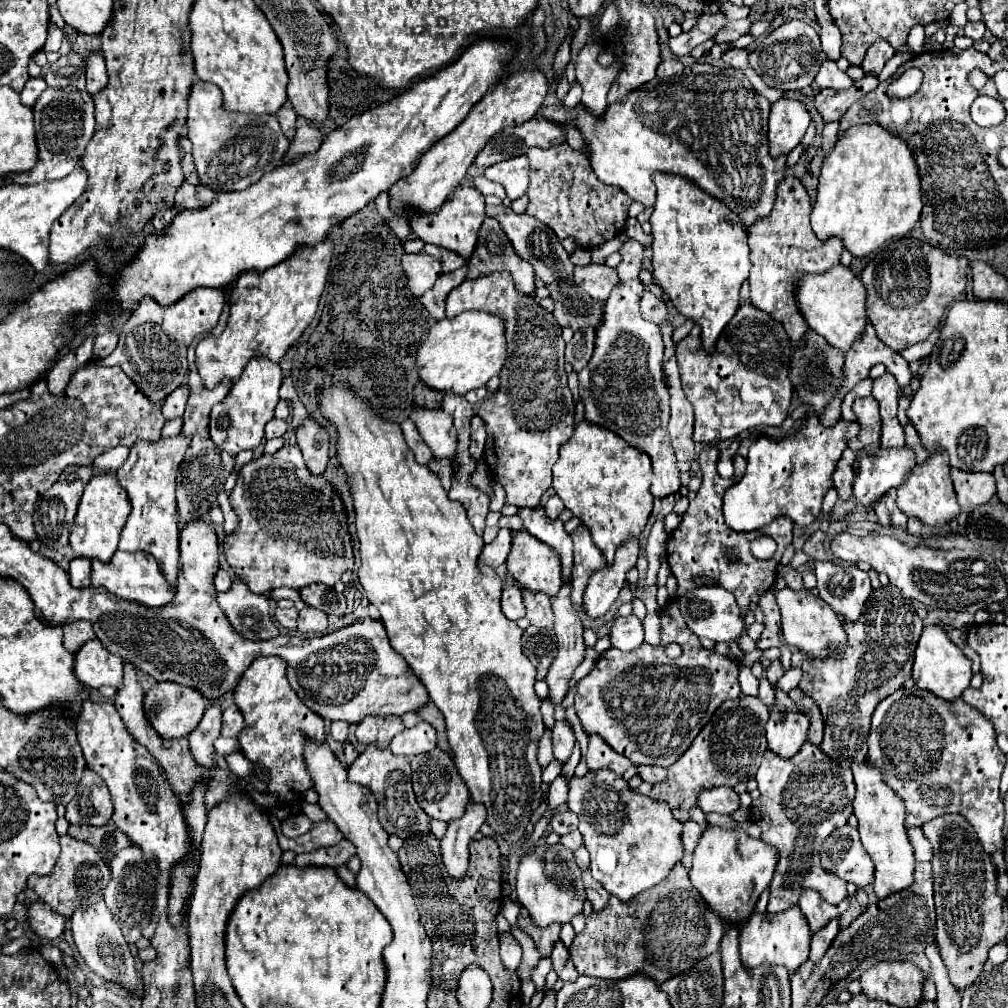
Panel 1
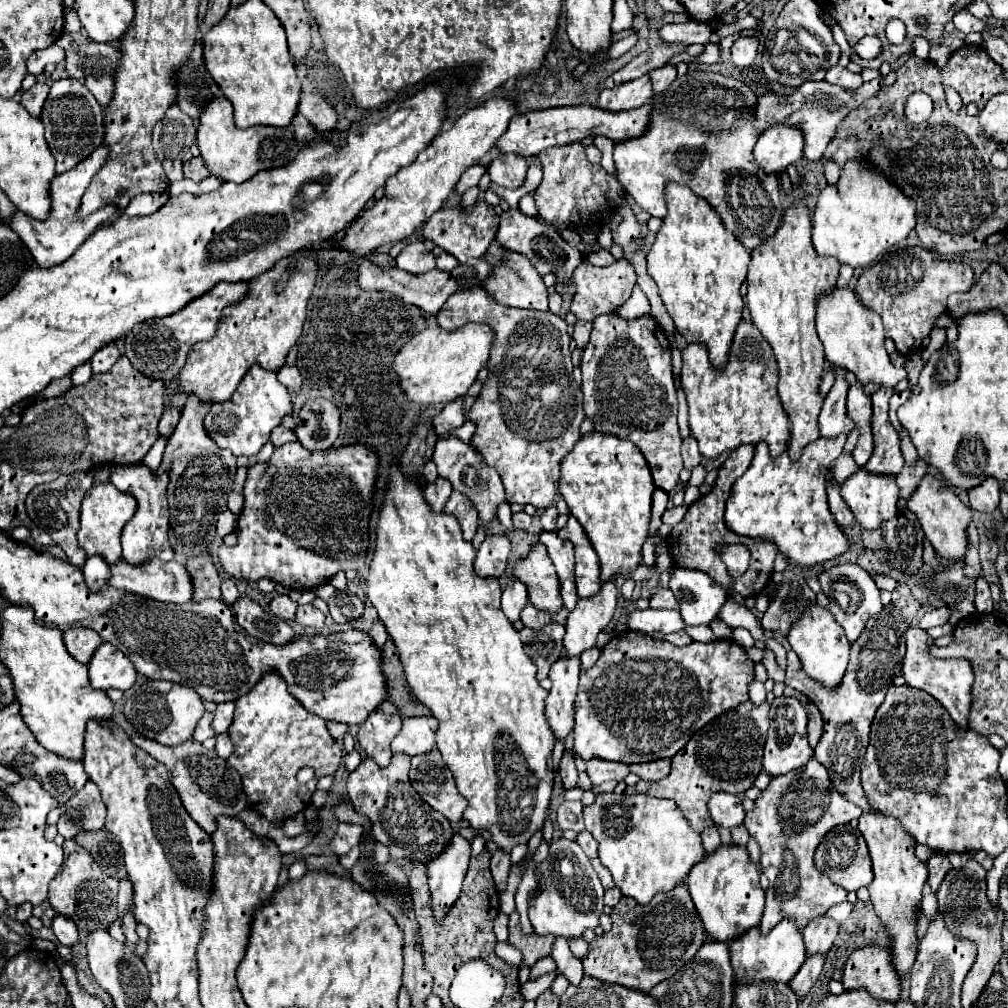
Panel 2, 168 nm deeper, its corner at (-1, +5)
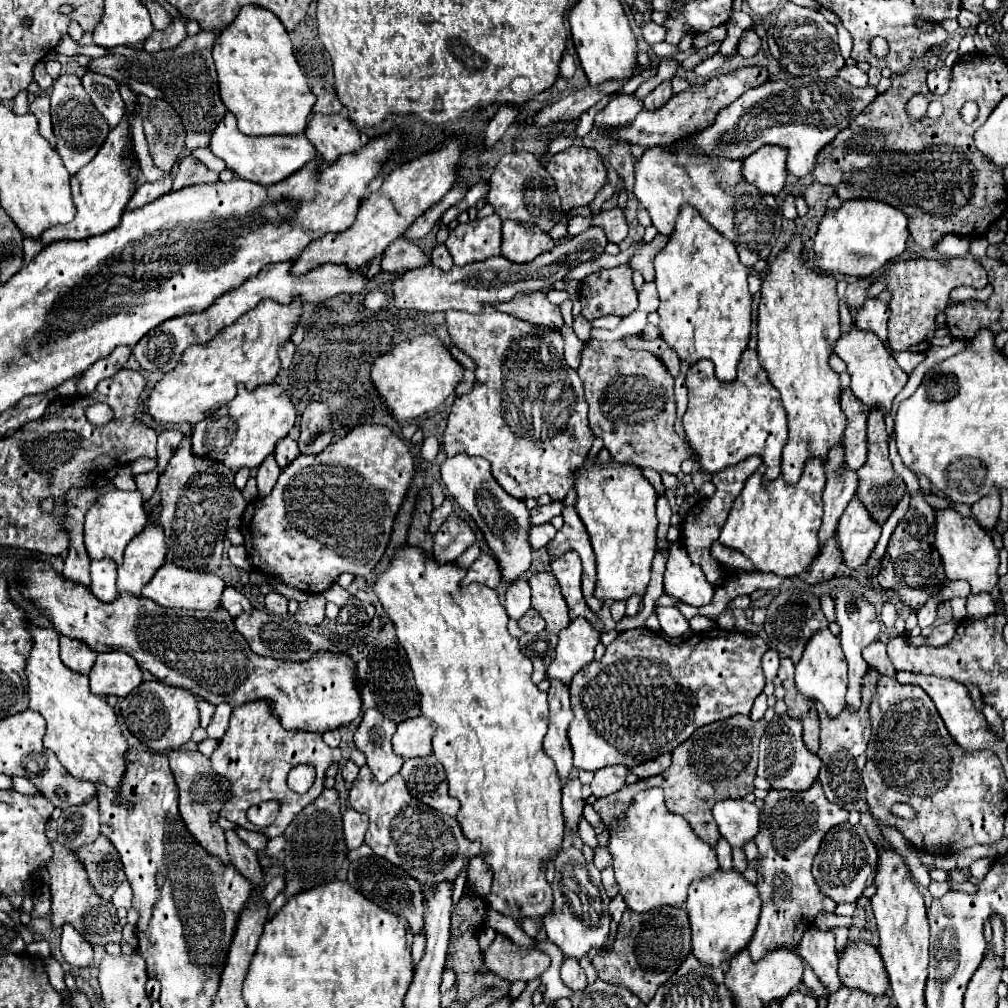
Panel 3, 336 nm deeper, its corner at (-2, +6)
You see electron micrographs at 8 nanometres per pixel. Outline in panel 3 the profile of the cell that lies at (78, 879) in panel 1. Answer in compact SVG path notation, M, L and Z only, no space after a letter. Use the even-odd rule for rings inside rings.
M57 841L51 843L53 857L47 865L47 871L51 875L51 925L63 927L65 923L73 925L91 945L107 945L107 943L119 943L123 941L121 935L121 919L117 915L117 909L111 901L103 901L89 885L87 873L75 853L63 849Z

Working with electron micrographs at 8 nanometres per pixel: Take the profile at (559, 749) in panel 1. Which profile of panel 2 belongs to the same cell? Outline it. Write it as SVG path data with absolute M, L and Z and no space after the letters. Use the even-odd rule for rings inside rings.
M564 750L564 754L562 754L562 760L560 760L558 774L560 774L560 778L562 778L562 784L564 784L566 788L576 788L578 770L576 770L576 764L574 764L574 754L572 754L570 750Z

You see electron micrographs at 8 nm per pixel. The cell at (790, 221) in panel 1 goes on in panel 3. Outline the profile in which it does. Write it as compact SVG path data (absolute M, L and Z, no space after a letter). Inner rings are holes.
M799 235L777 255L763 277L757 317L757 355L769 381L779 389L781 403L787 411L789 439L783 447L781 475L789 485L799 481L807 459L819 457L825 461L831 447L843 445L847 417L839 407L839 373L829 367L833 343L841 337L835 285L837 281L831 275L803 267Z

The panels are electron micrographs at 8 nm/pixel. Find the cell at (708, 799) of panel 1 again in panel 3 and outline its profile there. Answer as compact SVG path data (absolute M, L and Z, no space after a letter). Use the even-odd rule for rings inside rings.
M725 799L715 803L713 817L723 839L731 847L743 847L759 831L759 809L745 799Z

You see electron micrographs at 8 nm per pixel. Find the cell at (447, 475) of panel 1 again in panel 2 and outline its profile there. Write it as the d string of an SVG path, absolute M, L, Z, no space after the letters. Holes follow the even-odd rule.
M436 478L436 482L426 482L426 488L424 488L424 498L428 500L428 504L434 508L434 510L442 510L444 504L448 502L452 494L452 486L450 482L446 482L446 478Z

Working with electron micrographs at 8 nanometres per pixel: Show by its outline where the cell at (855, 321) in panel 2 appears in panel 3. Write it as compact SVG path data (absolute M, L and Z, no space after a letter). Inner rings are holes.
M853 327L849 333L843 333L835 343L833 351L847 363L847 373L851 375L851 391L859 397L871 411L881 411L885 417L891 411L893 399L907 383L907 373L897 365L897 361L887 353L883 341L871 331L861 331Z

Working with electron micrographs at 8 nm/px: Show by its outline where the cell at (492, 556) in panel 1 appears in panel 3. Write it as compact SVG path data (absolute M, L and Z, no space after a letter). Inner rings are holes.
M481 553L473 561L473 565L467 569L467 575L461 581L461 585L471 585L471 583L483 583L491 589L495 589L499 585L499 567L491 555Z

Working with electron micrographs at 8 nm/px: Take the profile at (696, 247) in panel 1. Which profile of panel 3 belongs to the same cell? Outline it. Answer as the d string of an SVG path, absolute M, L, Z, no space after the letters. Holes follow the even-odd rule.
M683 207L677 217L675 233L671 235L667 247L655 257L655 283L659 295L659 331L667 345L677 353L683 363L695 365L699 359L709 359L715 365L715 375L719 381L733 381L737 377L737 365L751 337L751 311L753 295L747 287L747 267L737 257L735 245L719 235L693 207Z

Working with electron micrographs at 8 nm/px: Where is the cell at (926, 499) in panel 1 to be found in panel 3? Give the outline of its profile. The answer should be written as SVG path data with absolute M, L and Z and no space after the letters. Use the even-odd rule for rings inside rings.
M939 509L937 513L937 533L935 533L935 545L943 559L943 567L947 577L963 579L971 585L971 593L989 593L997 581L997 567L999 567L999 549L993 545L991 535L983 531L971 517L963 517L955 513L953 509Z

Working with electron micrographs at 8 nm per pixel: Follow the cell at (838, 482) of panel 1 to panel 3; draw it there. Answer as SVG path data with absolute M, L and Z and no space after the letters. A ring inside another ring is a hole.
M833 537L833 539L827 541L827 545L819 553L819 557L815 557L809 571L800 574L798 578L807 581L809 585L817 585L817 583L833 579L839 565L841 565L841 553L839 553L837 539Z

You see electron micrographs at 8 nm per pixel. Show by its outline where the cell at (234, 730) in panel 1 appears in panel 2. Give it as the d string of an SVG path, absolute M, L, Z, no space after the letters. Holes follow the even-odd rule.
M220 702L218 708L214 710L214 722L212 722L212 726L214 726L214 730L218 734L222 734L222 732L226 732L230 728L230 724L234 720L234 710L236 710L234 702Z

